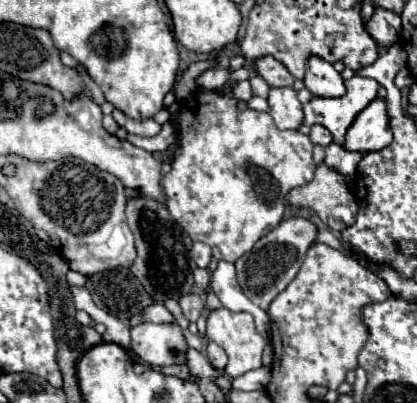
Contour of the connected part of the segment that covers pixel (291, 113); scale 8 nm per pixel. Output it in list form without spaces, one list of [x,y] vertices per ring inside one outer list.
[[[271,88],[269,92],[269,114],[275,120],[275,126],[281,130],[297,130],[303,124],[303,104],[297,100],[293,88]]]

